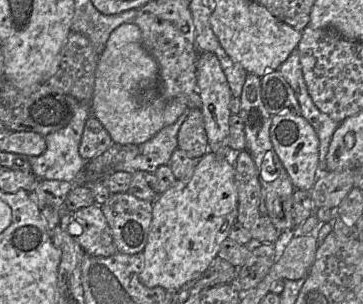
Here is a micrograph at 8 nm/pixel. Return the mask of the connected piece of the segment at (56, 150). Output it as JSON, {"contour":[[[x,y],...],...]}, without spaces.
{"contour":[[[78,102],[68,125],[45,136],[45,152],[27,156],[31,171],[39,180],[74,182],[78,178],[87,162],[79,154],[79,145],[91,114],[91,102],[90,105]]]}

